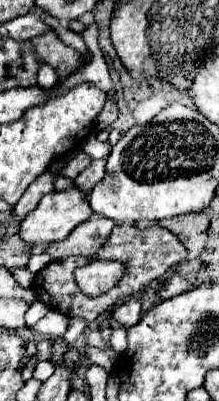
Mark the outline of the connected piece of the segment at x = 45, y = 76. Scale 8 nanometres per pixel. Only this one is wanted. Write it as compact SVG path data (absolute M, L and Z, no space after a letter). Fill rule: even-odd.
M41 64L37 72L37 84L43 88L51 88L57 82L57 74L49 64Z

